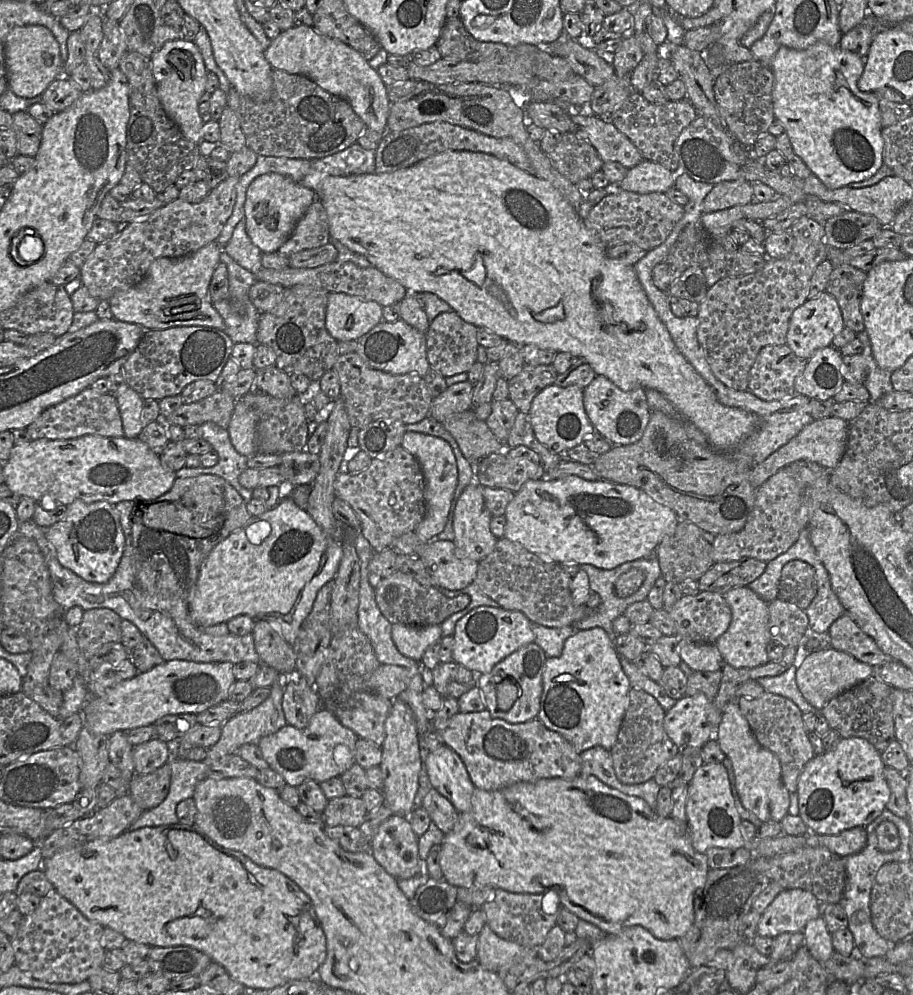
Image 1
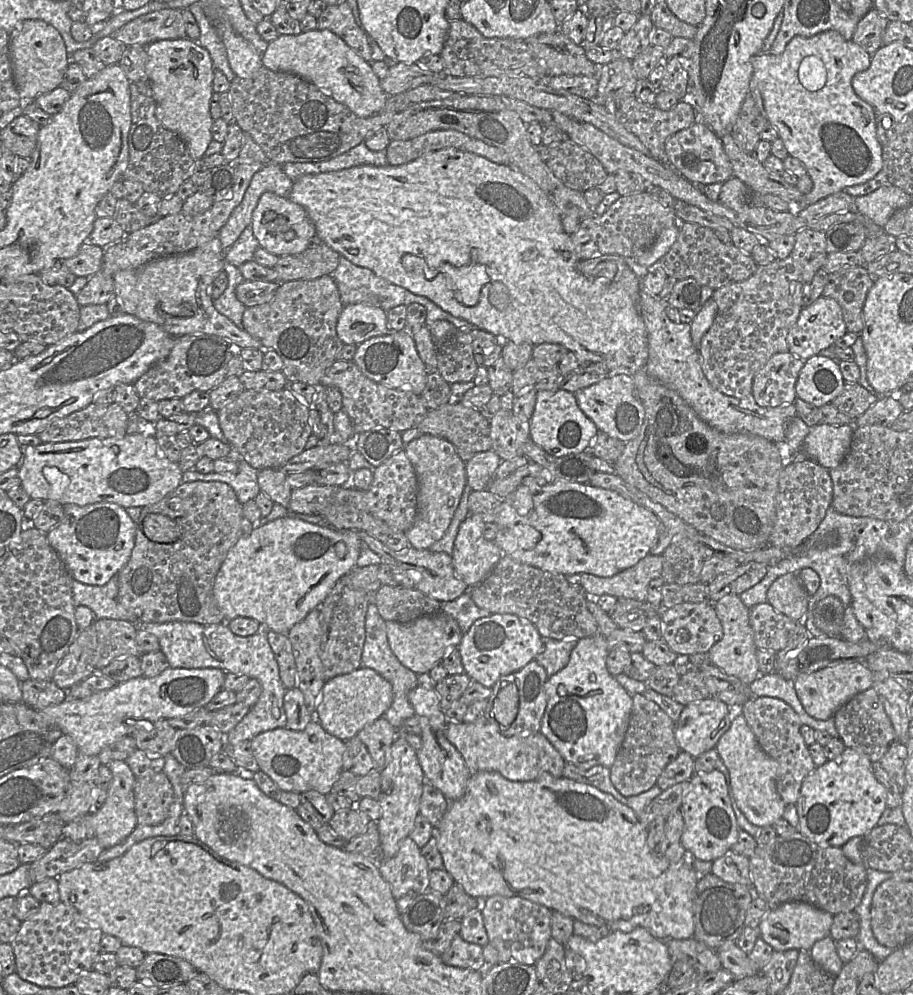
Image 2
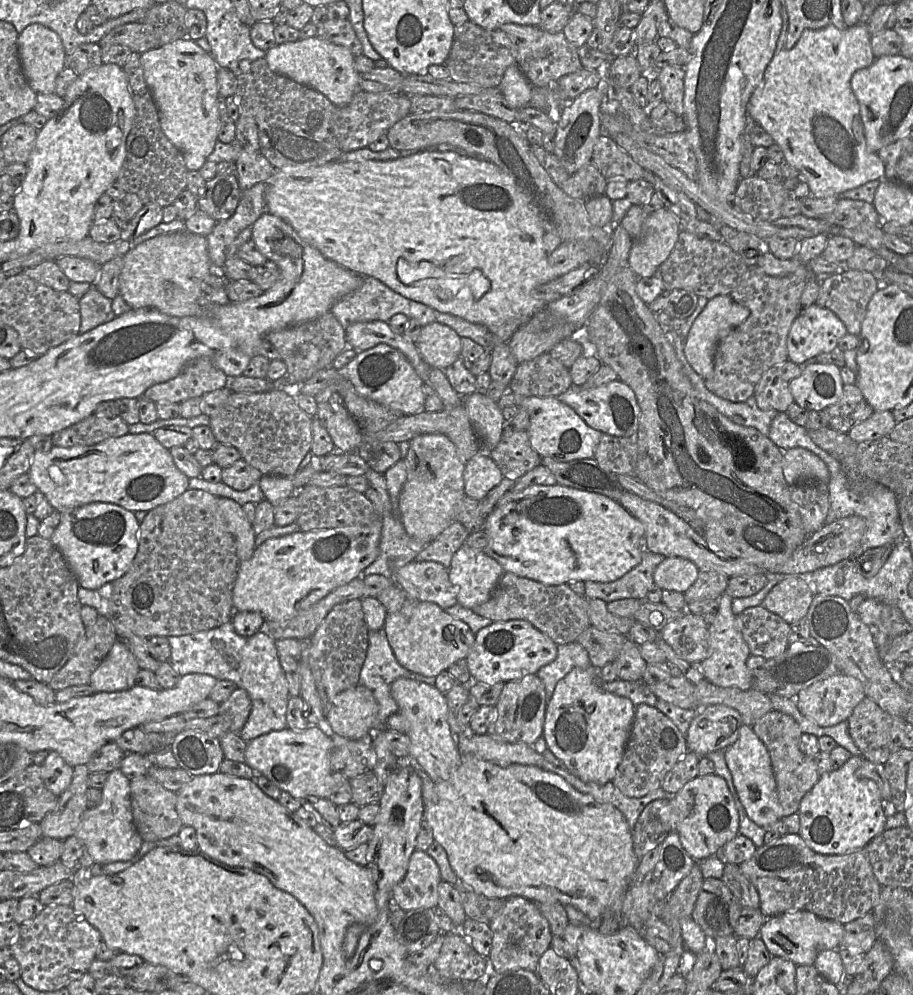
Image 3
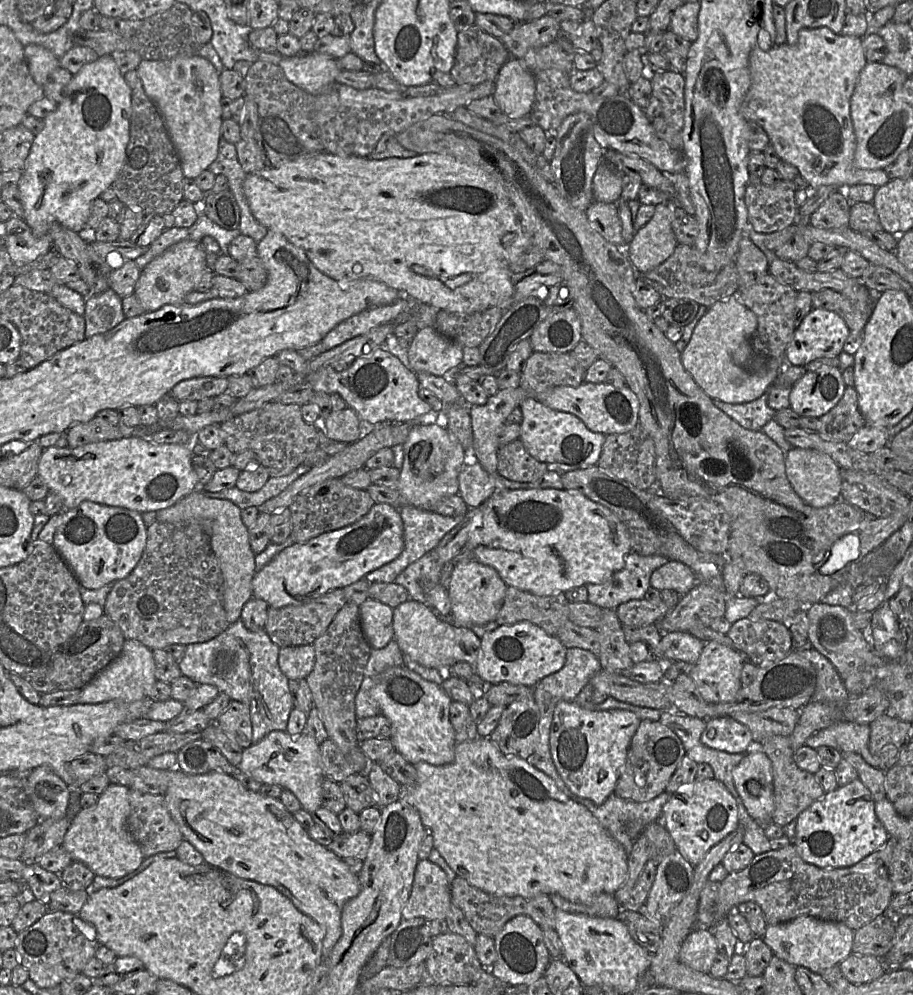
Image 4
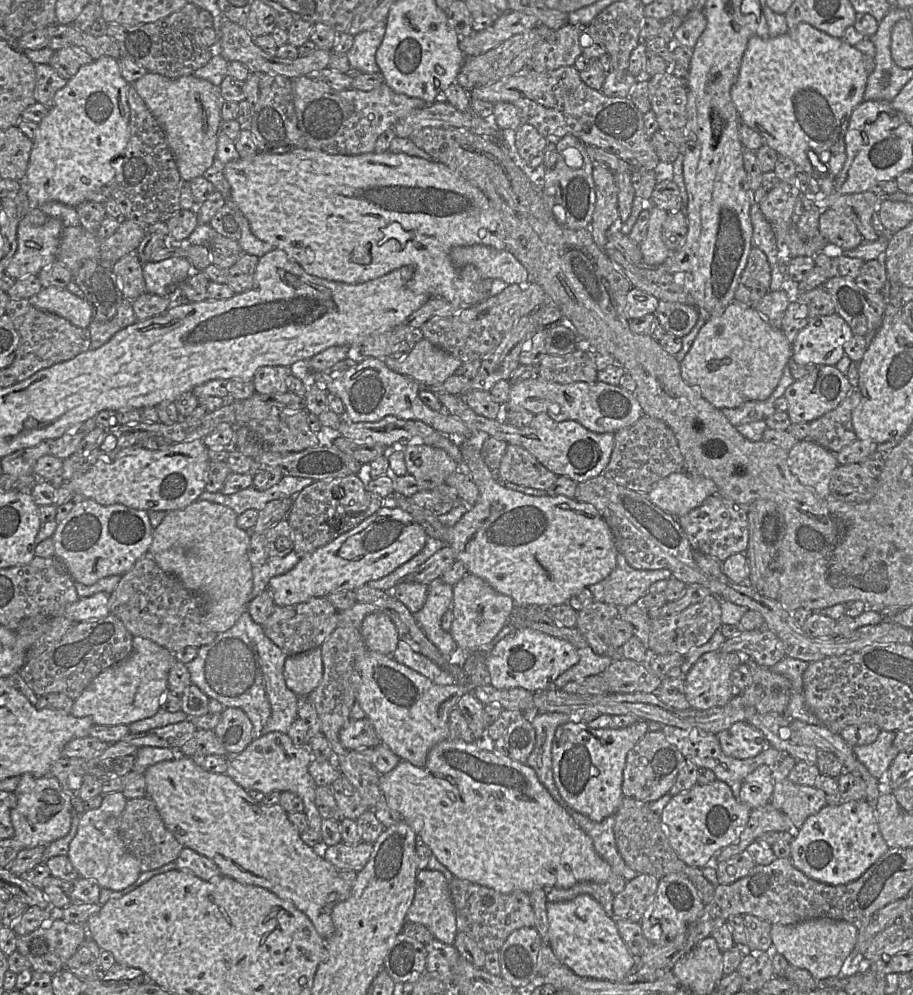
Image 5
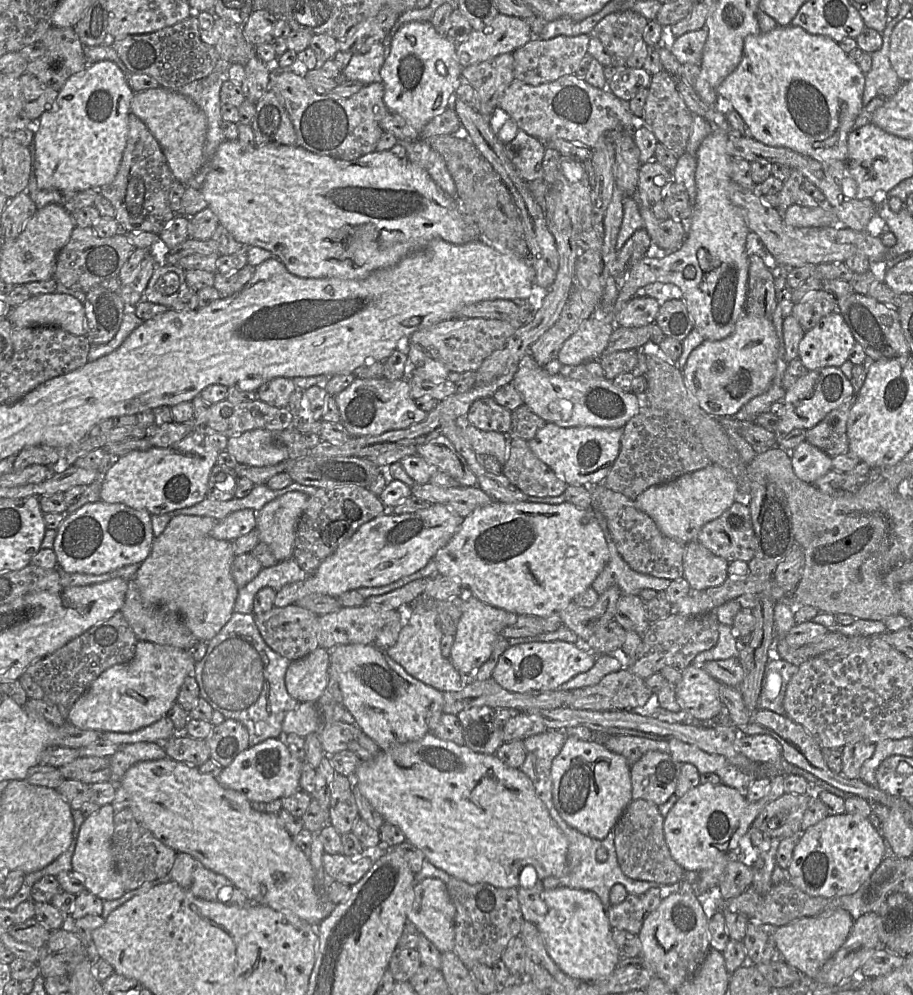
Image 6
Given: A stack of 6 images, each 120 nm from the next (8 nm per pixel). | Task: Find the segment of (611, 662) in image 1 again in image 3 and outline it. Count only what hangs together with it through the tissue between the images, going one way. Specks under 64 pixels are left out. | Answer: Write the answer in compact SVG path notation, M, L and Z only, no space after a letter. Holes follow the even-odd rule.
M574 668L558 681L552 698L547 702L543 727L546 747L560 759L571 773L585 782L605 784L611 782L622 760L626 743L635 718L636 706L626 697L607 692L602 688L600 668Z

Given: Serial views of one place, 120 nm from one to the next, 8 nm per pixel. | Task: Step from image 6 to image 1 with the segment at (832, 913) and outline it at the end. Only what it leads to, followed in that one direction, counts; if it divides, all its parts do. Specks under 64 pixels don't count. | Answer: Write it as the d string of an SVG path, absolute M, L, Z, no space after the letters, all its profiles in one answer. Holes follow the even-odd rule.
M782 889L765 909L757 935L774 938L784 932L802 932L808 921L822 916L822 904L809 891Z

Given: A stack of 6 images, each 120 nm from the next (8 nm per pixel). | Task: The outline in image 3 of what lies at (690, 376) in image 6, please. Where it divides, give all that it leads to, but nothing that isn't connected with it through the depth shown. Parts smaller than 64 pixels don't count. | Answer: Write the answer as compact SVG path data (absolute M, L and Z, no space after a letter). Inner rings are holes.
M718 295L708 300L705 308L693 322L684 342L684 354L691 367L704 379L710 378L714 369L714 355L719 341L749 316L747 307L735 302L729 295Z

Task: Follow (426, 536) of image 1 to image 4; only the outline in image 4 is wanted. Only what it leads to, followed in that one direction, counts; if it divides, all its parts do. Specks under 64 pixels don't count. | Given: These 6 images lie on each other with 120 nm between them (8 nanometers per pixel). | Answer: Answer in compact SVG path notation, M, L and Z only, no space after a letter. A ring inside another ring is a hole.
M443 417L441 422L415 424L404 443L404 462L399 469L397 490L408 504L431 510L442 497L459 493L459 473L471 459L443 423Z

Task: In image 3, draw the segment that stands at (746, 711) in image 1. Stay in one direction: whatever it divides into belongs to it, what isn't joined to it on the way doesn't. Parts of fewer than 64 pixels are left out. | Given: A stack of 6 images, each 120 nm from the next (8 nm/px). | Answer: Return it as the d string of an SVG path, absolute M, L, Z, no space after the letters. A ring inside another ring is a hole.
M772 709L751 728L769 753L782 817L798 812L801 799L818 782L820 775L813 758L806 756L800 749L802 731L797 721L790 715Z

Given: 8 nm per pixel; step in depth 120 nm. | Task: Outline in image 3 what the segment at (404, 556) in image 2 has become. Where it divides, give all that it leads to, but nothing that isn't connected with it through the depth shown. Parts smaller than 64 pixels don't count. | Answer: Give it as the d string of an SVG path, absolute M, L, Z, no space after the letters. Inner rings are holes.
M413 560L394 571L393 581L412 597L435 603L442 609L457 603L449 569L438 562Z

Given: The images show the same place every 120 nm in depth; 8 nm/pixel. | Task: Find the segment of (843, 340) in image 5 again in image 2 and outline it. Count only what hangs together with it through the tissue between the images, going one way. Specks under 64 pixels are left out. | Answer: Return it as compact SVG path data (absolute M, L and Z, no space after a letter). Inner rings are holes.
M821 296L805 306L792 325L788 336L788 350L794 356L807 360L835 344L848 332L839 303Z

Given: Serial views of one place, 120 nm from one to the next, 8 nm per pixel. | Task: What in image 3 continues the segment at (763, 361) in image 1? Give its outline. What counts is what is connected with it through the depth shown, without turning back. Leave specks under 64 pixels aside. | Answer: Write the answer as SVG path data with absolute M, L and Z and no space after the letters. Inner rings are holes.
M791 360L769 368L760 378L753 394L758 407L761 410L785 412L794 402L790 390L791 382L801 373L800 365Z

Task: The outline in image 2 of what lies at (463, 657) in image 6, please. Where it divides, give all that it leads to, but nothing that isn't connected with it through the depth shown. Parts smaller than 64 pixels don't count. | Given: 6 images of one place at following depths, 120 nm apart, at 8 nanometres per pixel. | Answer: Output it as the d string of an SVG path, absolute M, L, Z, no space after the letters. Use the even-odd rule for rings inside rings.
M469 514L461 523L454 543L454 570L469 588L481 583L502 557L496 543L485 539L484 527L480 516Z

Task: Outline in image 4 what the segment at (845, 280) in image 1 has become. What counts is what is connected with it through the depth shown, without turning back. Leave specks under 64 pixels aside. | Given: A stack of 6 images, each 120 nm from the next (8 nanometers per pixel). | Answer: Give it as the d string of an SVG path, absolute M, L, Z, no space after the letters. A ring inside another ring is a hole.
M861 281L842 292L823 289L812 293L812 307L833 311L843 318L851 332L861 333L873 312L870 291Z

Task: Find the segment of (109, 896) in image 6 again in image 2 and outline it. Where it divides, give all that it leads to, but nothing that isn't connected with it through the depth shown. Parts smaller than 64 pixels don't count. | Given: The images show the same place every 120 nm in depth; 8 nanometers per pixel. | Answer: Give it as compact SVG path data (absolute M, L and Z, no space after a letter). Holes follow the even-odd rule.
M114 760L108 766L113 776L108 789L108 797L100 809L91 812L94 836L104 850L122 843L138 825L135 813L135 775L124 760Z

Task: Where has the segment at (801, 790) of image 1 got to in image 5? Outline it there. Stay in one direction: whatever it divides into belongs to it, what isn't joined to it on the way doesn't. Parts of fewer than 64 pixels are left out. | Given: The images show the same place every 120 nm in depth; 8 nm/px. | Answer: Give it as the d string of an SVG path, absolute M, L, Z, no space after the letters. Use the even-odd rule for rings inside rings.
M866 800L826 805L792 834L790 858L793 865L808 877L831 885L858 879L889 849L880 832L875 809Z

